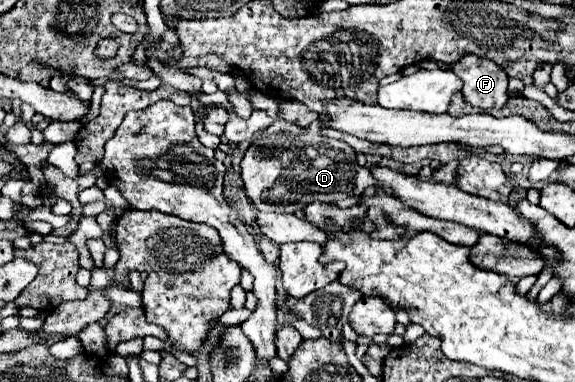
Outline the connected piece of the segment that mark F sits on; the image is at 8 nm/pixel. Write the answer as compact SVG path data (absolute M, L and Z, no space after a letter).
M465 54L451 68L465 82L461 94L467 104L487 112L501 110L507 106L509 78L495 62L479 58L475 54Z

